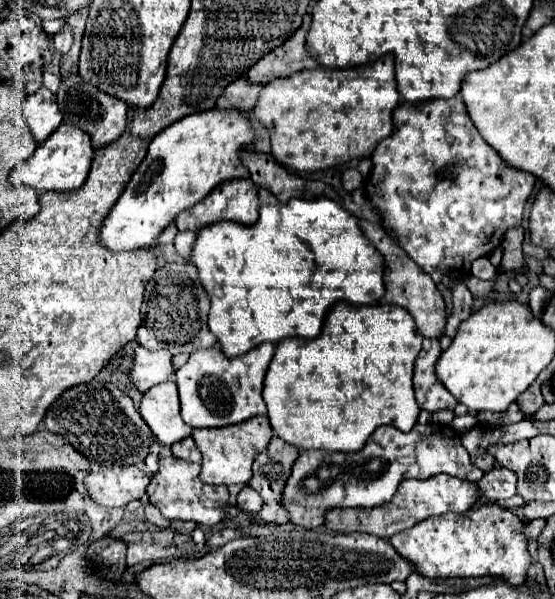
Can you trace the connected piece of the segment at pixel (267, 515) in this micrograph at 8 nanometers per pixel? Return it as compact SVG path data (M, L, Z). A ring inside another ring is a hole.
M273 437L271 443L257 455L249 485L261 493L265 507L255 515L255 521L289 521L289 515L285 515L285 509L281 507L281 503L277 503L277 499L281 499L281 485L285 485L285 479L289 477L289 469L293 467L297 455L299 451L279 437Z

